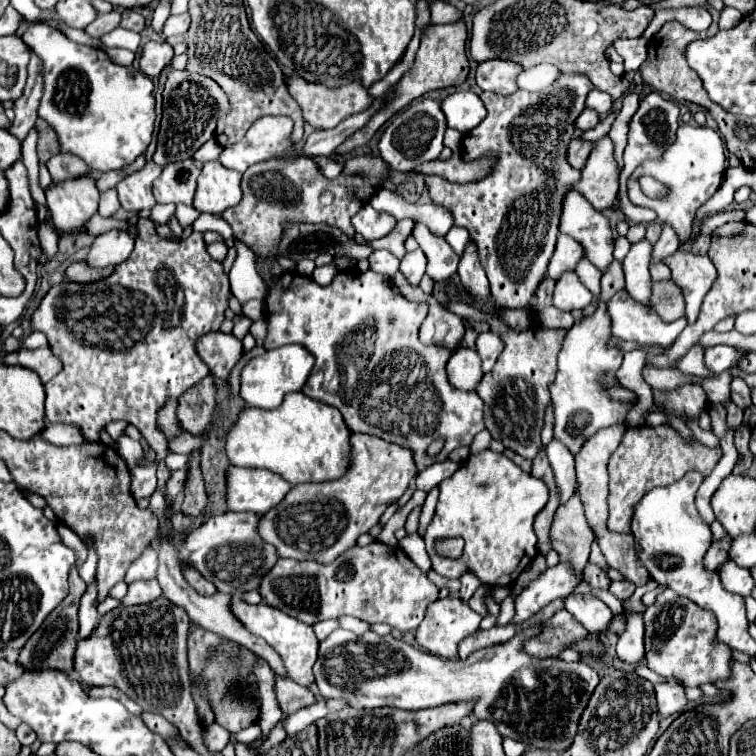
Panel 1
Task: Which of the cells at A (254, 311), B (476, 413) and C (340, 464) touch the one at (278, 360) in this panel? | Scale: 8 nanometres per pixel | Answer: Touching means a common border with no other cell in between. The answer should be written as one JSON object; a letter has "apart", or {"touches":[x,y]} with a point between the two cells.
{"A":"apart","B":{"touches":[306,349]},"C":{"touches":[275,407]}}

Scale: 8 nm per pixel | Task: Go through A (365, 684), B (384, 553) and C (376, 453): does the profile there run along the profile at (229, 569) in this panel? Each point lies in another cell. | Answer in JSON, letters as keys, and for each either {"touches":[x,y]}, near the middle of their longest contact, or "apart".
{"A":"apart","B":{"touches":[267,573]},"C":{"touches":[264,538]}}

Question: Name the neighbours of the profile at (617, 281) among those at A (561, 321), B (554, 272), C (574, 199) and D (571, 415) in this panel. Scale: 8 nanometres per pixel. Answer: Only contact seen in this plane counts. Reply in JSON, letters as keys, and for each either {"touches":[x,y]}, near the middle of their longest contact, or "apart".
{"A":"apart","B":"apart","C":{"touches":[608,266]},"D":{"touches":[600,290]}}

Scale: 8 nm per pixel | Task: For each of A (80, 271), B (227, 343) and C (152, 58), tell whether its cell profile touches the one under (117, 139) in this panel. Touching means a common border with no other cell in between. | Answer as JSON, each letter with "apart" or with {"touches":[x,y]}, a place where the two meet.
{"A":"apart","B":"apart","C":{"touches":[145,74]}}

